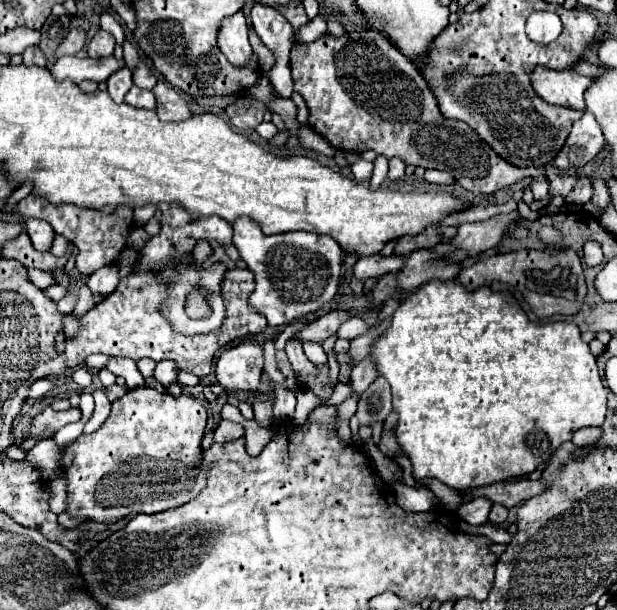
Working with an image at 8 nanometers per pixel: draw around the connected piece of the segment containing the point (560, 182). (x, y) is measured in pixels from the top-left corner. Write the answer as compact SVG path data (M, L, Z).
M546 166L546 178L550 182L550 194L562 196L562 198L566 198L574 190L576 180L578 180L574 176L568 176L568 174L558 174L552 166Z

